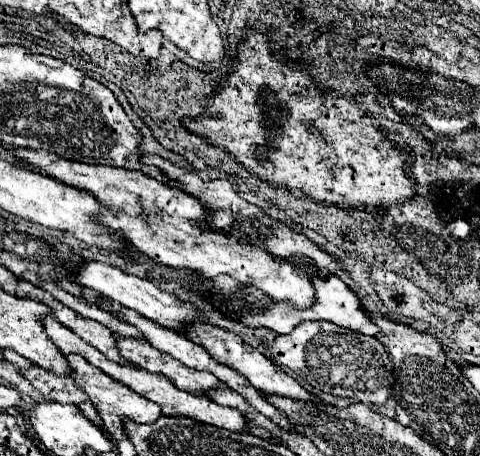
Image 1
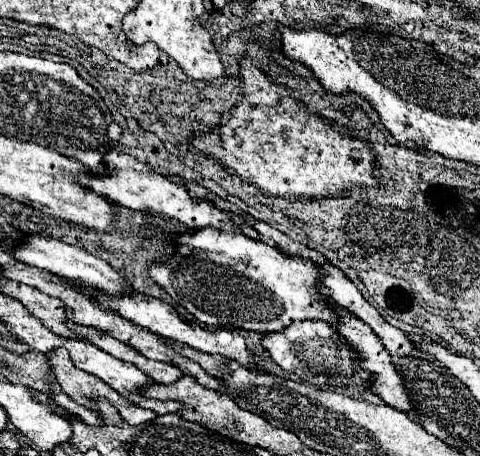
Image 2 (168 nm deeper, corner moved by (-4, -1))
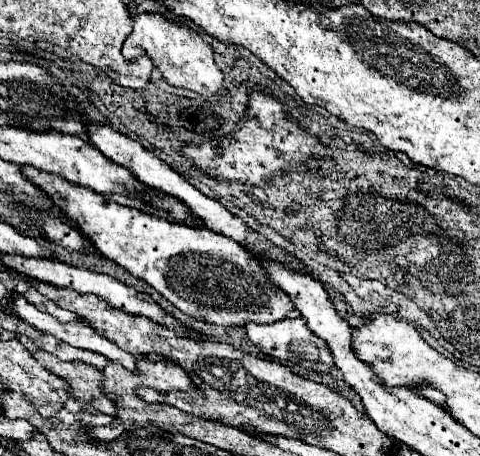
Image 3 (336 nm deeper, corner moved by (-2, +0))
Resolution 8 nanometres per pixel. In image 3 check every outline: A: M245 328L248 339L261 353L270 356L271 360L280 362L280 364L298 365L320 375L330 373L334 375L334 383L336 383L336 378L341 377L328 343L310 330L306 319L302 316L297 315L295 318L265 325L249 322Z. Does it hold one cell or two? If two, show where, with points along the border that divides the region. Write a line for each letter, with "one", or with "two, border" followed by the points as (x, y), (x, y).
A: one

